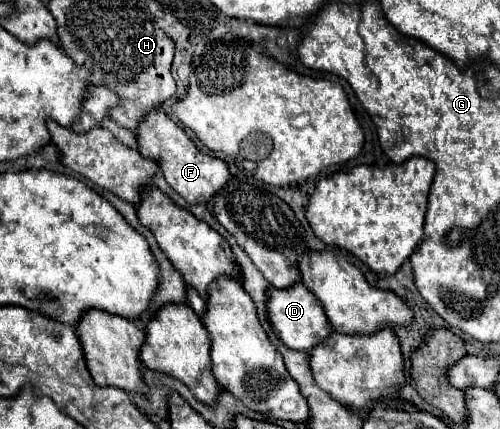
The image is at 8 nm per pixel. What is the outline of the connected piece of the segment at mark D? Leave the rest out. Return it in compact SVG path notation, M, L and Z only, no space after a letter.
M302 283L292 285L292 289L268 289L268 319L280 341L294 351L312 351L332 333L324 307L316 299L316 295Z

